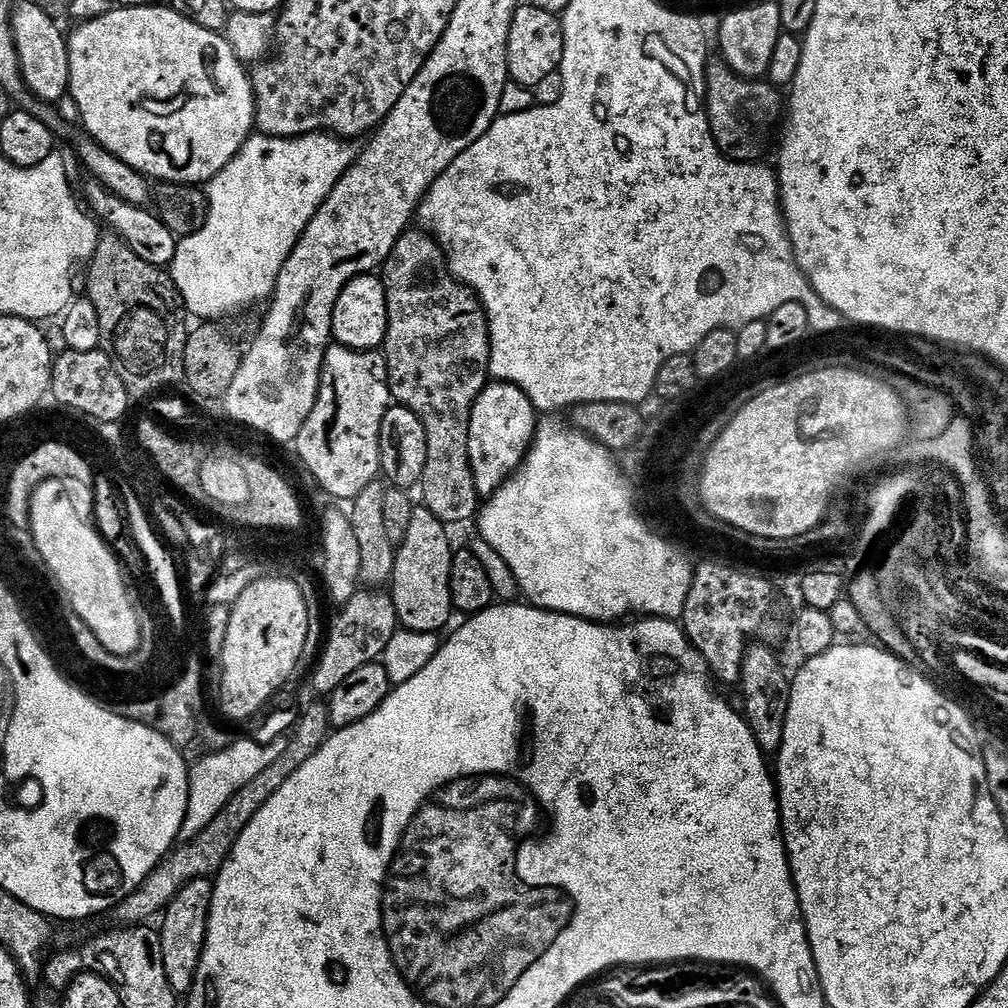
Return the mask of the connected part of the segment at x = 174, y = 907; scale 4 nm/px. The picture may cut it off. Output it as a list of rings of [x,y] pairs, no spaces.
[[[191,880],[168,904],[159,921],[158,935],[162,946],[162,962],[166,966],[166,978],[177,994],[187,994],[196,983],[196,971],[200,965],[200,955],[204,949],[204,939],[208,933],[208,915],[212,905],[213,881]]]

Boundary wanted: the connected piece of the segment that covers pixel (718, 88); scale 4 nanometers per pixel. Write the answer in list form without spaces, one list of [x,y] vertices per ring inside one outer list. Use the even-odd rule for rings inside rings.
[[[723,62],[709,63],[704,69],[704,107],[708,109],[708,125],[712,131],[714,142],[720,147],[723,156],[729,156],[731,160],[741,162],[756,162],[761,159],[760,155],[768,148],[772,140],[772,131],[776,123],[782,120],[782,96],[775,92],[770,85],[764,84],[763,79],[747,80],[738,75],[731,66]]]

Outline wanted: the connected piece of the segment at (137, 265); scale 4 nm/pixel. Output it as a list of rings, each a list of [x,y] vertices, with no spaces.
[[[115,234],[101,235],[92,259],[87,261],[88,292],[86,298],[94,302],[94,310],[98,310],[98,326],[100,327],[100,343],[110,342],[108,336],[120,320],[120,314],[126,306],[134,302],[148,302],[158,308],[182,308],[178,299],[176,283],[171,275],[163,268],[156,268],[146,262],[120,236]]]

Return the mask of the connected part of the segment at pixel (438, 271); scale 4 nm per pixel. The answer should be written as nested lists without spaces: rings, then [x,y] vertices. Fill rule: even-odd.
[[[423,230],[405,231],[403,236],[398,238],[398,242],[392,248],[392,252],[382,265],[382,279],[384,282],[384,293],[388,303],[388,329],[386,338],[382,345],[382,355],[384,361],[388,364],[388,389],[392,391],[392,400],[397,405],[409,408],[421,419],[422,426],[426,430],[428,439],[429,454],[426,458],[426,466],[423,477],[425,486],[425,498],[423,507],[428,508],[434,513],[444,525],[452,522],[466,522],[472,520],[478,512],[478,497],[472,469],[468,467],[468,435],[470,434],[470,414],[472,413],[472,404],[478,398],[478,394],[483,390],[484,385],[489,383],[490,373],[488,371],[488,359],[492,353],[492,346],[488,339],[488,318],[484,315],[484,309],[480,300],[474,295],[467,284],[461,284],[451,272],[446,270],[445,261],[442,259],[440,245],[429,233]]]

